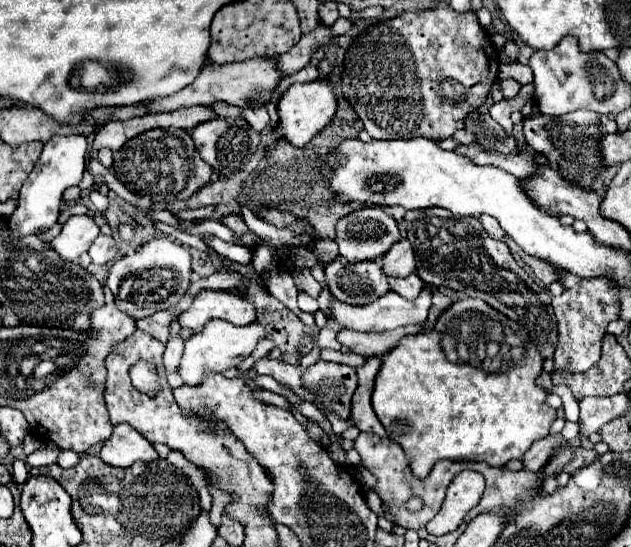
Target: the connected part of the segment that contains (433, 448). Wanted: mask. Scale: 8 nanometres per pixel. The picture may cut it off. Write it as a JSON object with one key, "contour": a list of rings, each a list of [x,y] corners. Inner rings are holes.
{"contour":[[[460,299],[456,303],[452,303],[436,321],[434,329],[430,333],[418,333],[418,335],[408,335],[408,337],[402,337],[400,345],[396,349],[392,349],[388,355],[384,355],[384,363],[376,375],[376,381],[374,381],[374,393],[372,393],[372,405],[374,405],[374,411],[380,419],[380,423],[384,425],[384,429],[388,431],[388,437],[392,437],[406,453],[408,457],[408,463],[410,463],[410,469],[416,477],[426,477],[432,469],[432,465],[440,459],[450,459],[450,461],[484,461],[488,463],[490,467],[504,467],[510,459],[522,459],[522,455],[528,451],[528,447],[538,441],[538,439],[544,439],[548,435],[548,429],[552,425],[552,421],[556,419],[556,411],[548,405],[544,405],[546,401],[546,395],[544,391],[536,389],[536,375],[540,373],[542,369],[542,363],[544,363],[544,357],[540,357],[540,353],[536,351],[534,343],[528,341],[528,333],[524,327],[520,327],[518,323],[510,321],[508,317],[504,317],[502,313],[498,313],[496,309],[492,309],[488,303],[480,301],[480,299]],[[514,345],[522,345],[524,347],[524,363],[516,363],[510,355],[510,349]]]}

